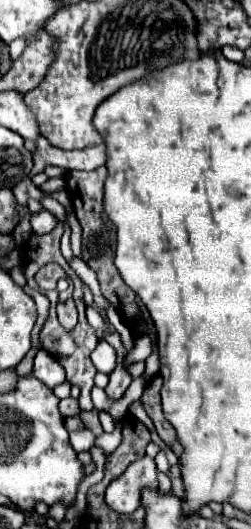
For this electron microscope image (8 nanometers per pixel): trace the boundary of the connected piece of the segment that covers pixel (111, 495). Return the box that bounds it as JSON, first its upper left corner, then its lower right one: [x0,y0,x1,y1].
[106,455,158,513]

